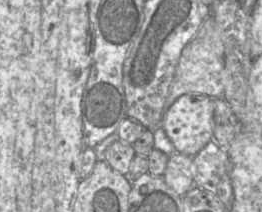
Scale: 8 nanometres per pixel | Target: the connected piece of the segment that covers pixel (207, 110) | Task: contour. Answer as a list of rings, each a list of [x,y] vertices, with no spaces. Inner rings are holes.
[[[200,93],[180,96],[164,113],[160,125],[177,152],[195,156],[213,139],[214,98]]]

